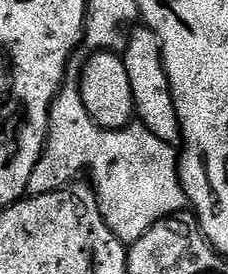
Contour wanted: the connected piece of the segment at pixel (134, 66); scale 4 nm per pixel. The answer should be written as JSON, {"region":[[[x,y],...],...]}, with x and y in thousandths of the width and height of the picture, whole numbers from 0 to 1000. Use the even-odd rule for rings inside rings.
{"region":[[[610,88],[557,128],[557,161],[535,186],[531,208],[548,234],[548,263],[566,263],[566,307],[583,318],[583,380],[592,383],[592,431],[636,471],[658,500],[689,518],[715,518],[754,540],[781,536],[803,515],[794,482],[794,438],[776,423],[776,380],[759,380],[759,336],[741,307],[741,277],[724,263],[715,230],[715,179],[697,157],[697,139],[640,88]]]}

